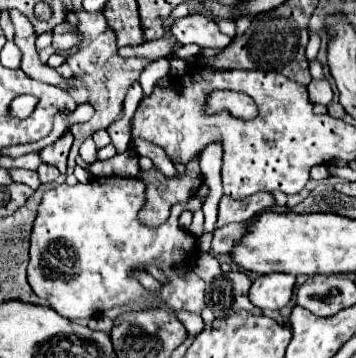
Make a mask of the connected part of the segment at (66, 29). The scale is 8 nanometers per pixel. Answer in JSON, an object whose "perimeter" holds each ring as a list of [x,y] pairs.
{"perimeter":[[[62,22],[54,28],[52,32],[52,46],[58,50],[58,52],[66,52],[66,50],[72,50],[78,46],[80,42],[80,34],[78,30],[74,30],[68,22]]]}

